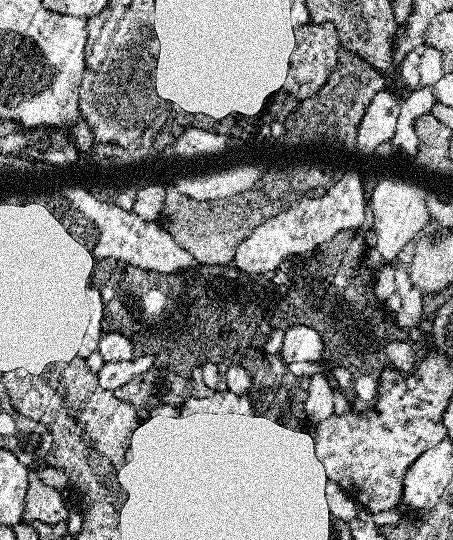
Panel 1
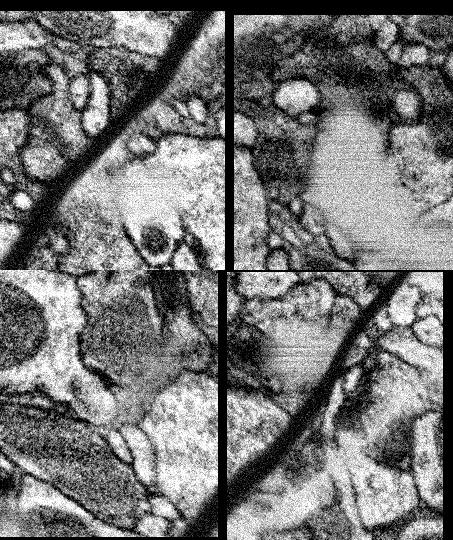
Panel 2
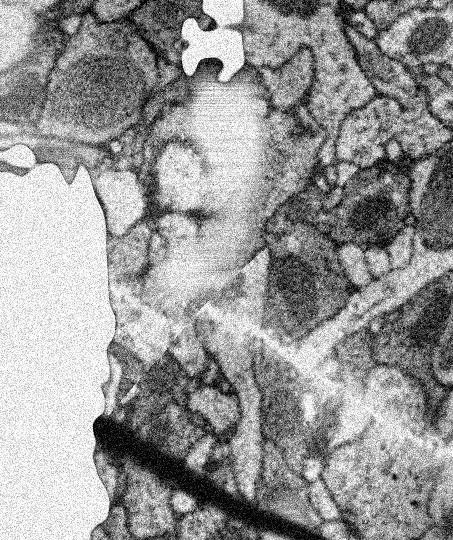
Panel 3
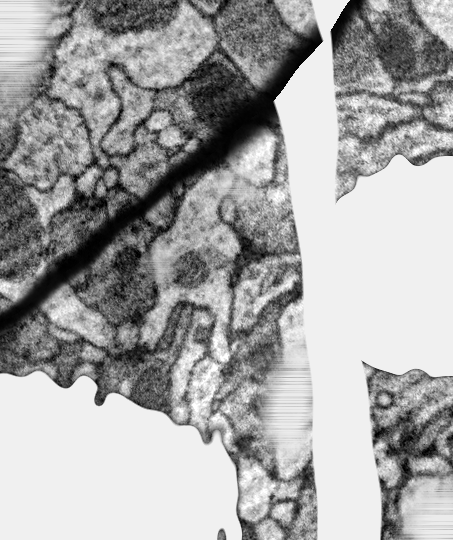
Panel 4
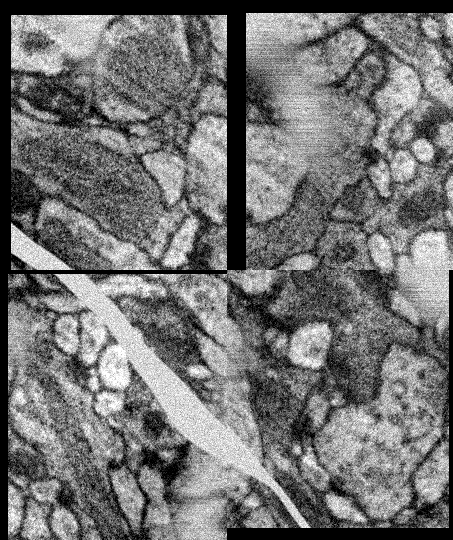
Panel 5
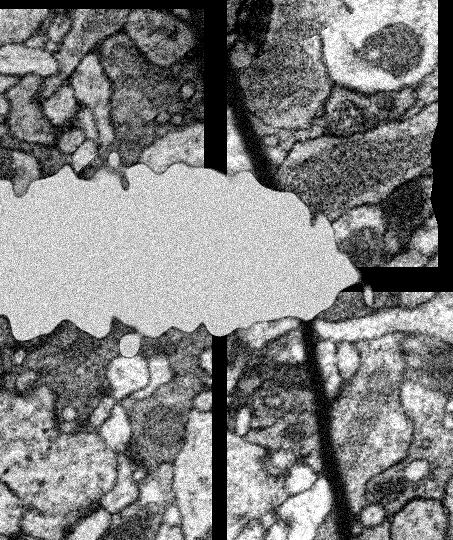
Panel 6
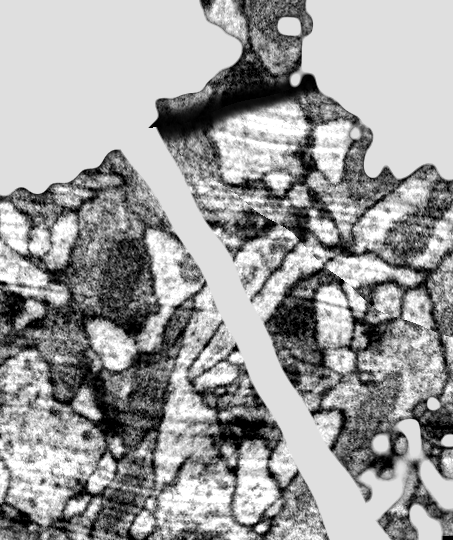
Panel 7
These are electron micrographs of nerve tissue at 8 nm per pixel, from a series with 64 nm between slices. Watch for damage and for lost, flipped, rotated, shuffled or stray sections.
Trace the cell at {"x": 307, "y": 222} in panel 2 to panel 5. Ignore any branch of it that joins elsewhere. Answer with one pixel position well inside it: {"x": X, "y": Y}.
{"x": 310, "y": 469}

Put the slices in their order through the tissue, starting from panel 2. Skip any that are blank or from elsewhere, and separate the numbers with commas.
2, 1, 6, 5, 7, 3, 4

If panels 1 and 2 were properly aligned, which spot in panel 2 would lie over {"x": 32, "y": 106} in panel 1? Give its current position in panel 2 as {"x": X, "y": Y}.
{"x": 24, "y": 355}

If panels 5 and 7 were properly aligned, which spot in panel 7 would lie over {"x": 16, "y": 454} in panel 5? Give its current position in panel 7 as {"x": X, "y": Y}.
{"x": 443, "y": 415}

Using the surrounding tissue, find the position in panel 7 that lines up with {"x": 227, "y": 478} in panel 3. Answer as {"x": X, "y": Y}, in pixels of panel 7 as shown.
{"x": 191, "y": 449}

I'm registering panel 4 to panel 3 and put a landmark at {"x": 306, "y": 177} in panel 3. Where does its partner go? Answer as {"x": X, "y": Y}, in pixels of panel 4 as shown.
{"x": 117, "y": 183}

